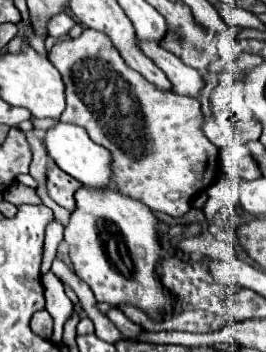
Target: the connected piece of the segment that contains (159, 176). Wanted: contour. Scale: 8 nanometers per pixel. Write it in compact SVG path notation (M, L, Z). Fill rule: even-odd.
M84 30L80 38L62 40L48 52L50 62L60 70L66 84L66 110L60 116L62 122L82 126L88 136L110 150L114 158L114 182L124 196L140 200L150 210L164 212L168 216L184 216L190 210L192 198L204 192L216 176L216 148L208 142L202 132L204 114L196 98L182 96L176 92L162 92L154 88L140 72L132 70L110 38L102 32Z

